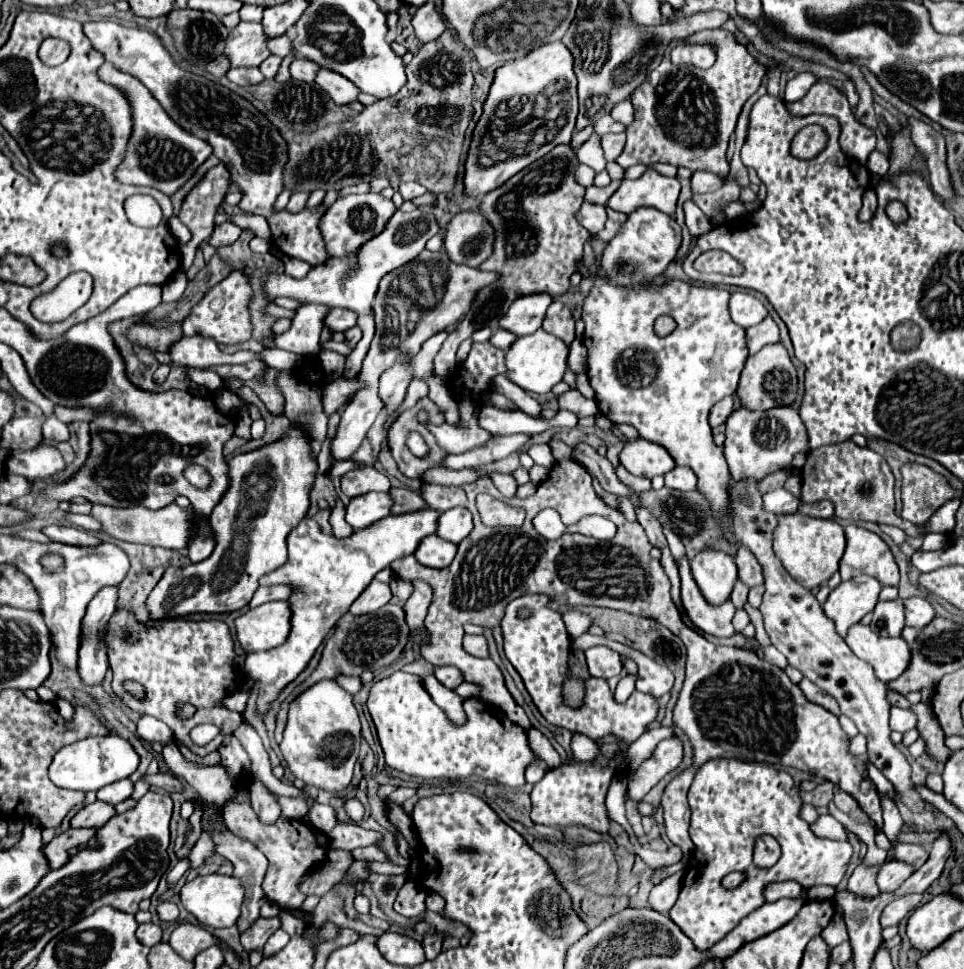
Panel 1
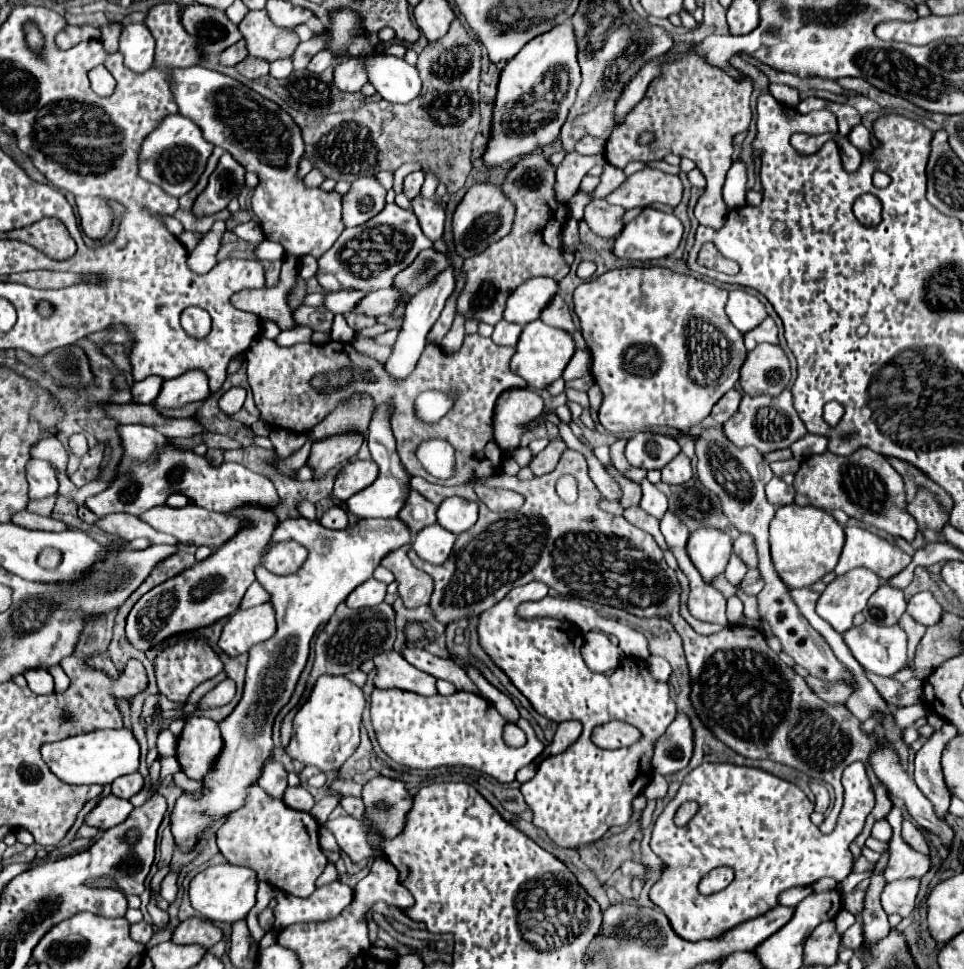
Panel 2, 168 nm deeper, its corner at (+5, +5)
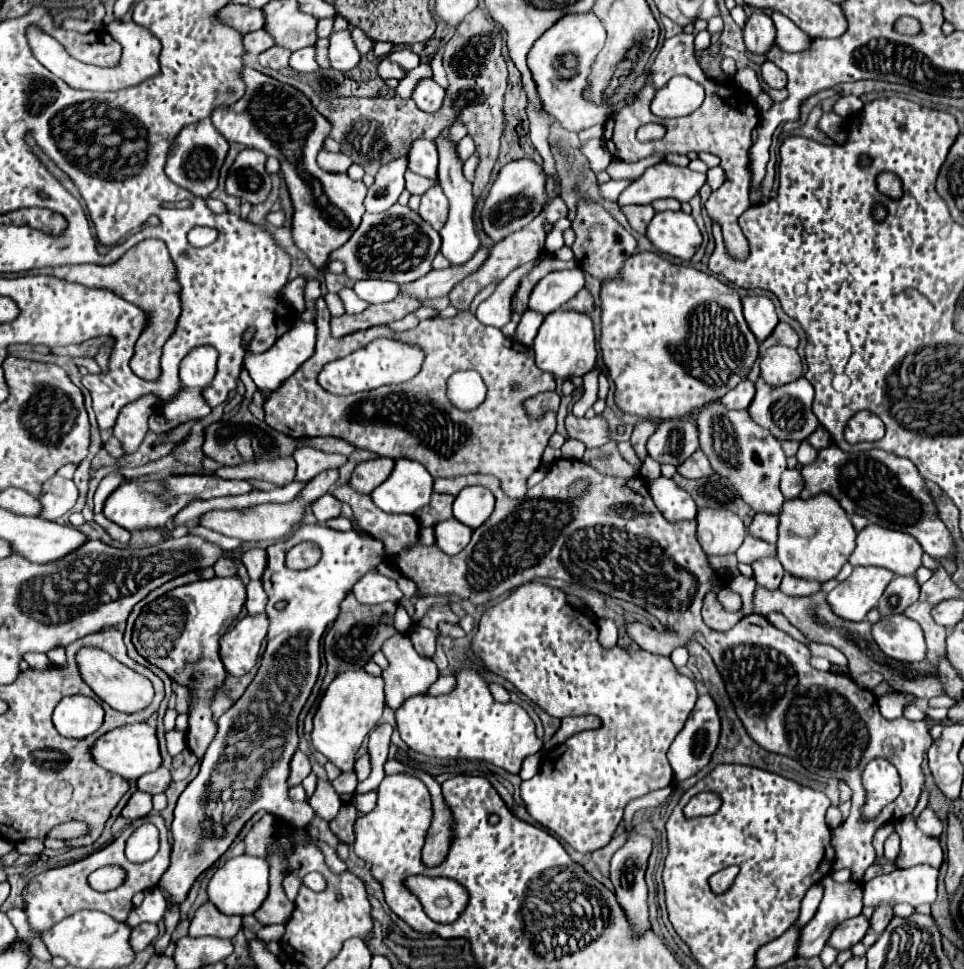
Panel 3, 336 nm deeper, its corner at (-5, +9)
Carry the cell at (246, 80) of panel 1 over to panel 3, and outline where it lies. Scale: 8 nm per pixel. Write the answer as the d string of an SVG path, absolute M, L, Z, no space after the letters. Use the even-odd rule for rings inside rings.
M274 45L272 49L264 51L264 53L258 57L258 61L260 61L260 65L270 67L270 69L286 69L290 55L292 55L292 51L288 51L286 47L276 47L276 45Z

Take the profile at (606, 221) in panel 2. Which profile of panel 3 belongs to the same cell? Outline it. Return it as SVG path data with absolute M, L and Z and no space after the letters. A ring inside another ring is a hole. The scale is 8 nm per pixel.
M626 205L626 207L622 207L622 213L630 221L630 227L636 229L638 233L642 233L642 235L646 233L650 219L656 215L652 205Z

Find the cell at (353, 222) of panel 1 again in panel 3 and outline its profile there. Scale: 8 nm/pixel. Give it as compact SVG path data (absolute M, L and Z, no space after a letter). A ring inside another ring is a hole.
M402 155L378 171L376 181L368 189L368 195L364 201L368 213L382 213L398 201L400 193L404 191L406 163L408 163L408 159Z

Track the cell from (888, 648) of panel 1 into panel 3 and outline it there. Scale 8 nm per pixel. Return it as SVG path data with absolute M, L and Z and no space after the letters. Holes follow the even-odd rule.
M890 615L872 629L878 647L896 661L922 661L926 657L926 641L922 627L906 615Z

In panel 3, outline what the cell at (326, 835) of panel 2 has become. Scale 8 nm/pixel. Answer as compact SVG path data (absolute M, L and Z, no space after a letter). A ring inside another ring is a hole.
M348 803L348 805L342 805L338 817L334 821L330 821L330 829L342 839L346 841L348 845L354 843L354 821L358 819L358 809Z

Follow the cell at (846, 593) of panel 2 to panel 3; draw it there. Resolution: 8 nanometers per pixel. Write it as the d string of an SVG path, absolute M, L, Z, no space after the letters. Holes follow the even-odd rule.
M856 567L852 575L828 593L832 611L844 619L864 621L866 613L876 607L894 573L882 567Z

